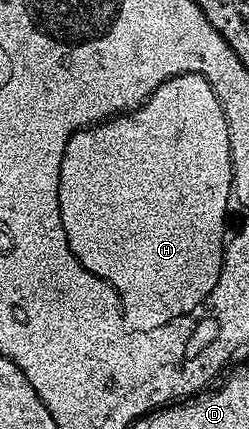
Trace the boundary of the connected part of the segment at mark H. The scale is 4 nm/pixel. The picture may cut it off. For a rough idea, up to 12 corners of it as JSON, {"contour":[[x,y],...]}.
{"contour":[[202,74],[85,130],[68,244],[148,332],[216,288],[228,124]]}

